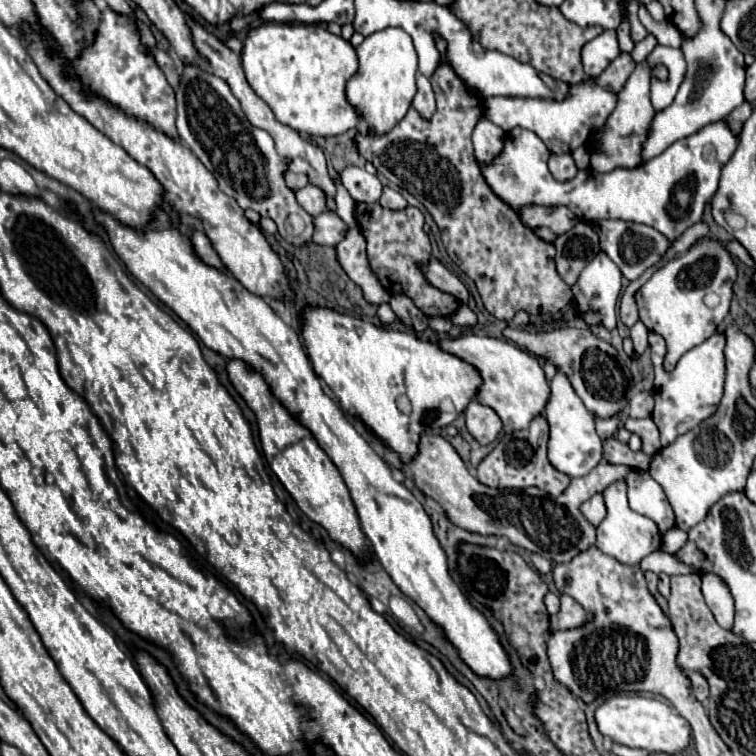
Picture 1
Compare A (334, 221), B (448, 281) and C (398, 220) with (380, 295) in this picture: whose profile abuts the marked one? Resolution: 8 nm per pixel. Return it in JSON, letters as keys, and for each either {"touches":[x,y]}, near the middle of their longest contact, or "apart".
{"A":{"touches":[342,238]},"B":"apart","C":{"touches":[368,262]}}

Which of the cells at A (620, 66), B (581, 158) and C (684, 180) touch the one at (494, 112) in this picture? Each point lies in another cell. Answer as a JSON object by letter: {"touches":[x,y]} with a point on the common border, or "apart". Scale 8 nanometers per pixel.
{"A":{"touches":[603,87]},"B":{"touches":[578,147]},"C":{"touches":[534,133]}}

